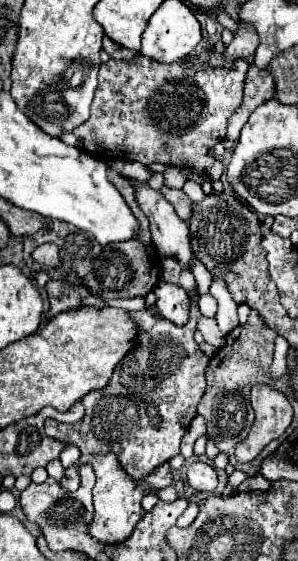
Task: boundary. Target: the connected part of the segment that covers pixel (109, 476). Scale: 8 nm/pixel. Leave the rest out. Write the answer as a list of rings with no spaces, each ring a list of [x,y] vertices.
[[[106,453],[102,455],[82,455],[76,465],[66,469],[66,475],[62,477],[62,485],[66,491],[76,491],[80,485],[80,475],[78,475],[78,467],[90,463],[96,471],[96,485],[94,485],[94,519],[90,525],[90,535],[98,541],[104,543],[120,543],[124,539],[128,539],[128,535],[134,531],[136,521],[146,513],[140,505],[142,497],[160,491],[164,485],[174,485],[172,479],[172,467],[168,463],[160,465],[158,469],[154,469],[148,477],[144,477],[142,481],[134,481],[126,475],[126,471],[120,467],[118,457],[114,453]]]

